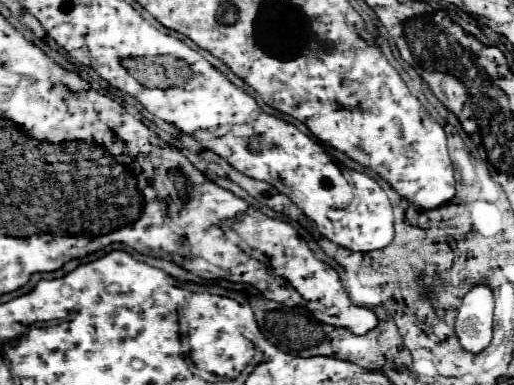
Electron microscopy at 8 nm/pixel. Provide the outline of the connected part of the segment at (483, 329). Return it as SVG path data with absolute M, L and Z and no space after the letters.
M473 287L459 307L455 319L455 335L465 351L477 355L491 345L493 339L493 293L489 287Z

